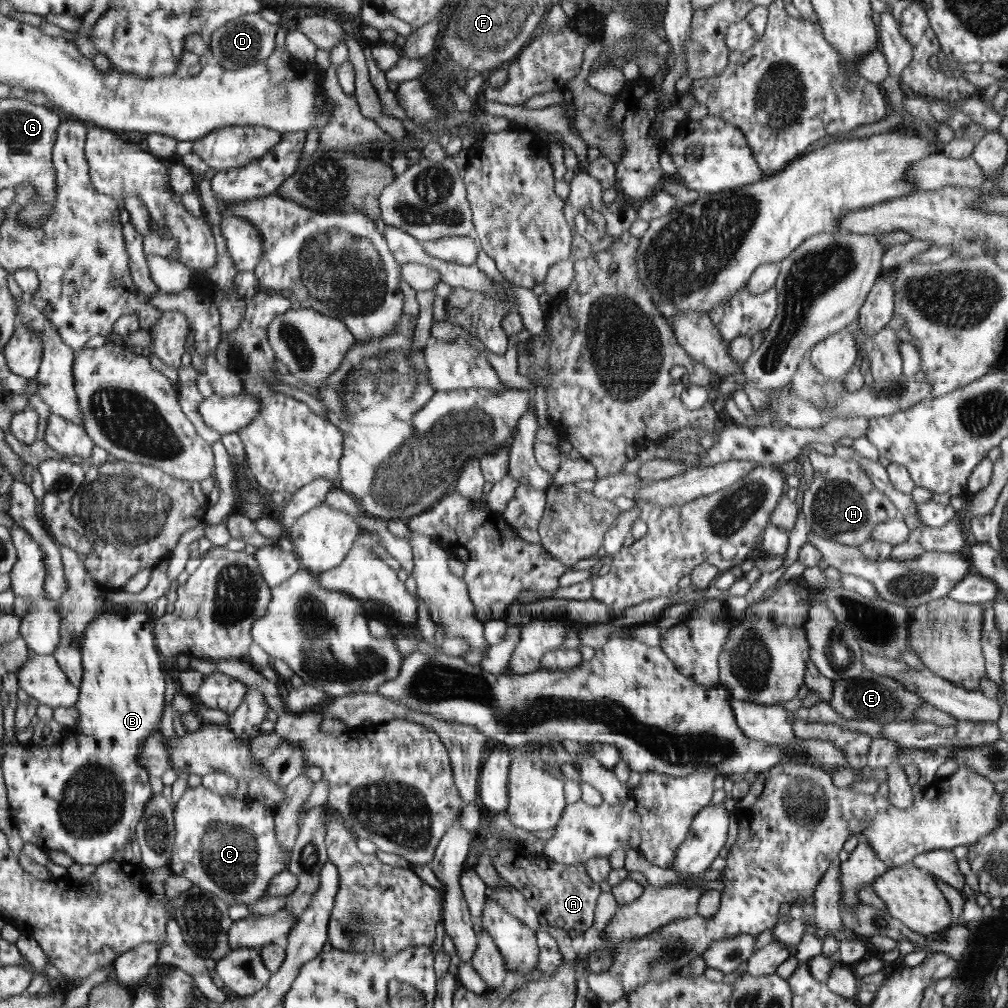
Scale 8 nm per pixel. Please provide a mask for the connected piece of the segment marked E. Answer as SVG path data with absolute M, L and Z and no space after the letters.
M864 670L860 676L832 681L833 691L828 703L846 720L883 720L886 724L904 721L920 722L913 717L913 712L924 700L921 700L921 696L915 692L906 690L903 684L893 678Z

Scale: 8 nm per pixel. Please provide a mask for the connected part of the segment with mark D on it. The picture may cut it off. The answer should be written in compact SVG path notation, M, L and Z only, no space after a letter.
M260 12L245 14L229 20L228 23L214 31L208 39L209 48L211 48L210 61L228 70L254 66L257 62L266 60L276 48L277 29L278 25L271 24L269 20L264 19Z

